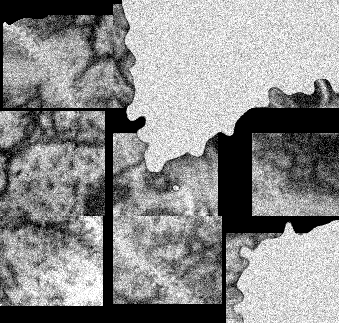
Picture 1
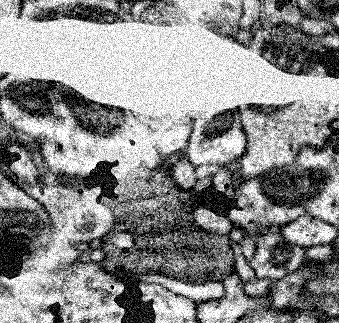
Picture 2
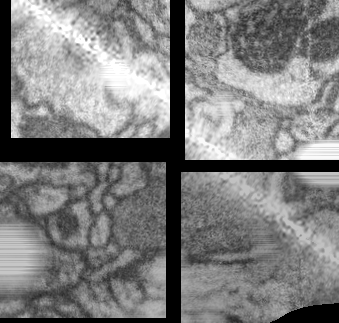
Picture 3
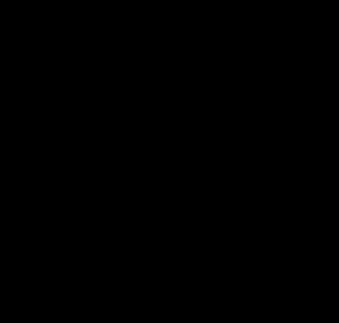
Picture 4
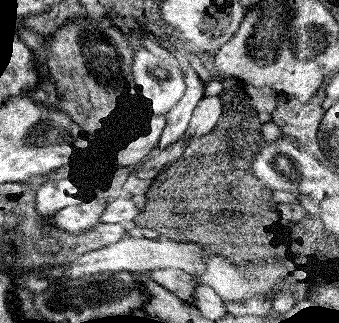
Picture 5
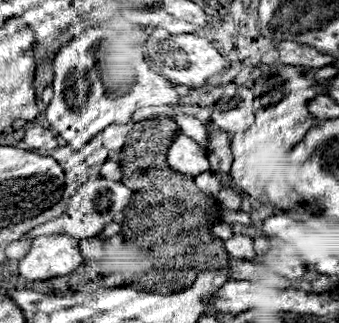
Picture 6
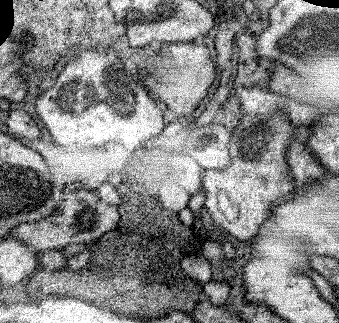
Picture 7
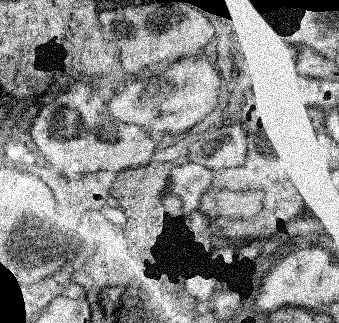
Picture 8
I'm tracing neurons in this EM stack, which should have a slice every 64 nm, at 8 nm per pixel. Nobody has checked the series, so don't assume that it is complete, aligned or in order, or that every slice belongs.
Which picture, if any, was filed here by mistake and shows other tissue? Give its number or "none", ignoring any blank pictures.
1

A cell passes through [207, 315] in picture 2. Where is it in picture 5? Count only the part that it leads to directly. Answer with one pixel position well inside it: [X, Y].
[177, 284]

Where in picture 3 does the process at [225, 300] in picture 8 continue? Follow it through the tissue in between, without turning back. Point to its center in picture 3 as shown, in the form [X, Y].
[100, 232]

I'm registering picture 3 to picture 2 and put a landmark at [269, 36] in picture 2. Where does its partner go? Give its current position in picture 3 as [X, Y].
[112, 23]

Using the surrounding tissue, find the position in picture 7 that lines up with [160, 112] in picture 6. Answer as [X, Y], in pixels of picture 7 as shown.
[154, 139]

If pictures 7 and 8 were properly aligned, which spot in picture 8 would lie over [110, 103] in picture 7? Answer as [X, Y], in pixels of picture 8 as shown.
[96, 131]

